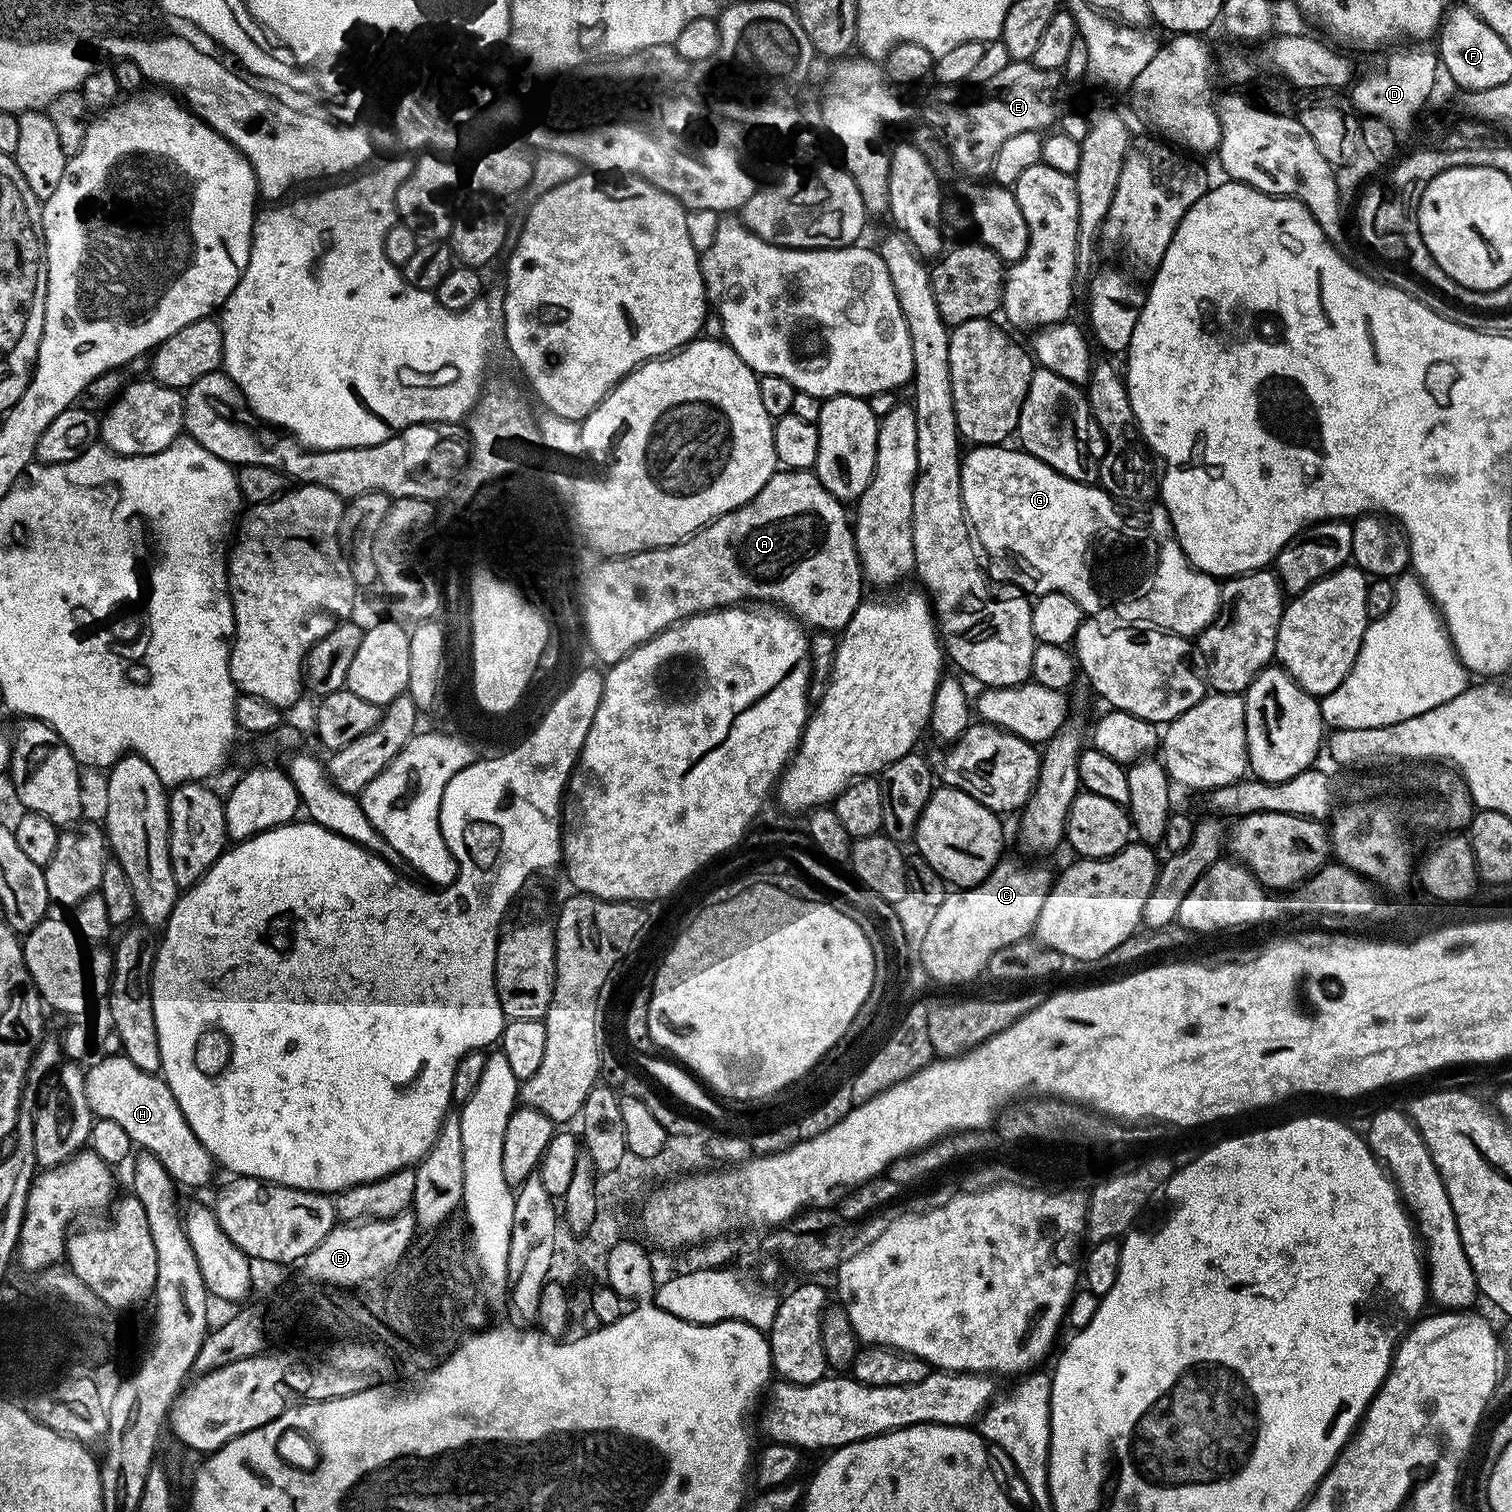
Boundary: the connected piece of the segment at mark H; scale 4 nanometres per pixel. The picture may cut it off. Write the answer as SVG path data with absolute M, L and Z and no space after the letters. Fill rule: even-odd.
M123 1053L105 1055L101 1057L92 1068L85 1071L87 1101L90 1105L93 1117L97 1119L108 1118L116 1121L122 1130L129 1134L133 1145L139 1149L155 1154L155 1156L166 1166L167 1172L179 1185L197 1188L211 1183L212 1168L214 1161L204 1144L190 1129L190 1124L186 1122L185 1115L182 1114L180 1105L170 1086L163 1080L161 1075L146 1072L138 1069L130 1059L123 1056Z

